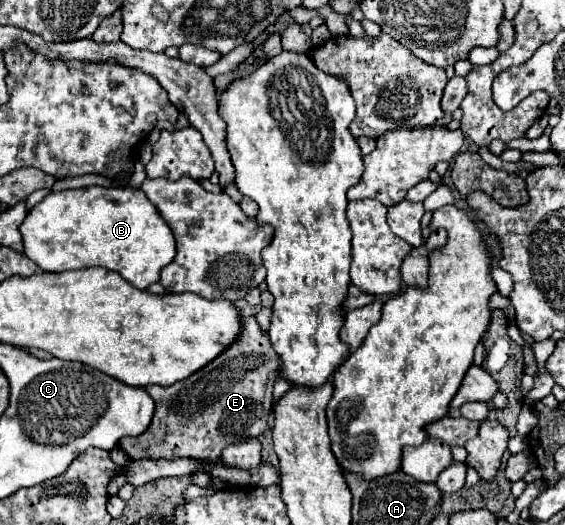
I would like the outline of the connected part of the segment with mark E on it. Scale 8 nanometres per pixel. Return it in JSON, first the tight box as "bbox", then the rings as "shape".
{"bbox":[119,316,279,460],"shape":[[[253,316],[243,318],[243,334],[231,348],[227,348],[227,352],[219,356],[219,360],[213,360],[205,366],[205,370],[195,372],[187,380],[169,388],[145,388],[155,400],[155,416],[151,426],[137,438],[121,440],[119,446],[131,460],[157,460],[173,456],[219,460],[225,446],[259,436],[267,428],[277,368],[279,360],[269,344],[269,336],[263,334]]]}

